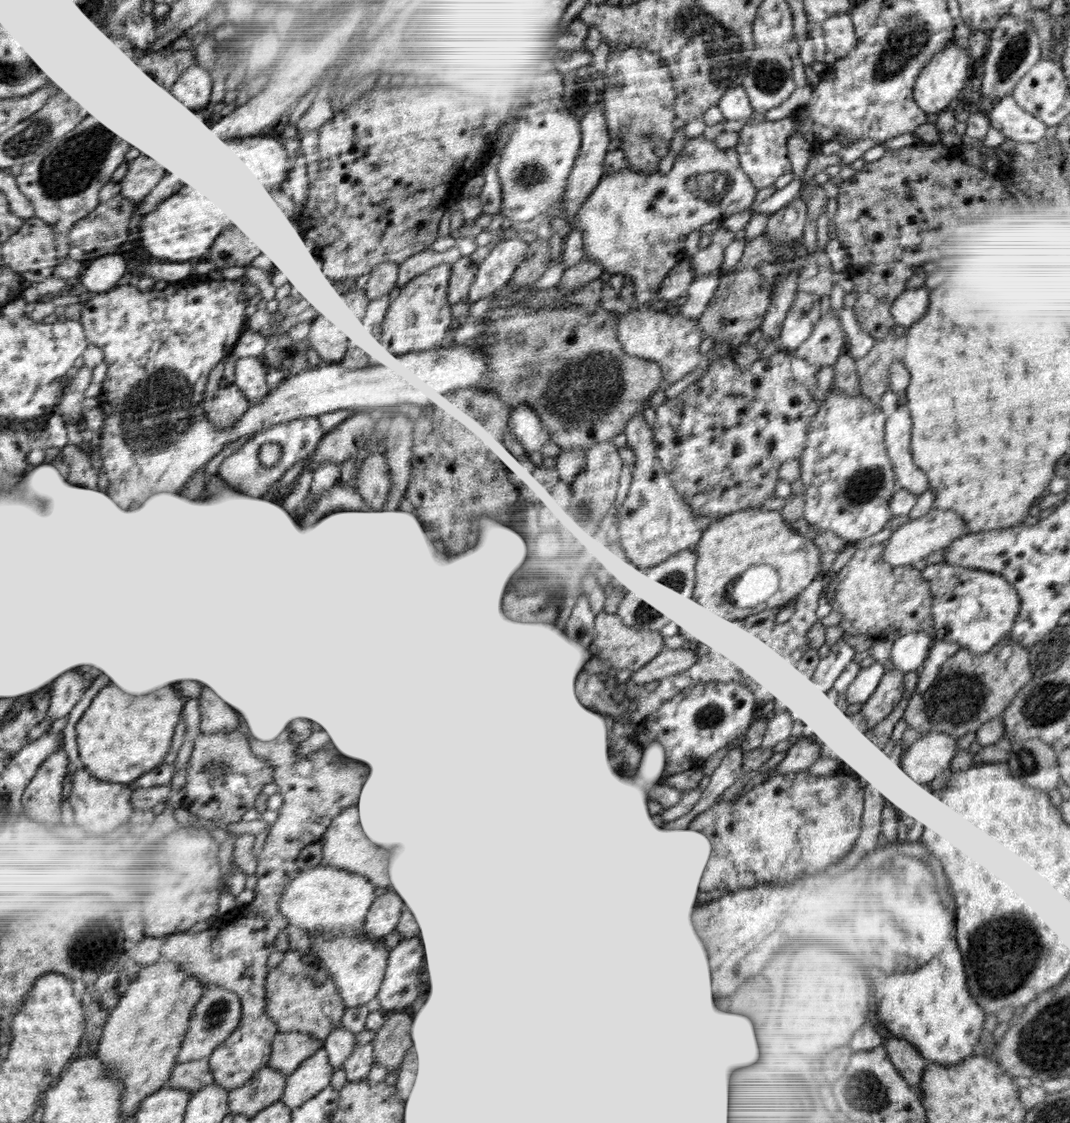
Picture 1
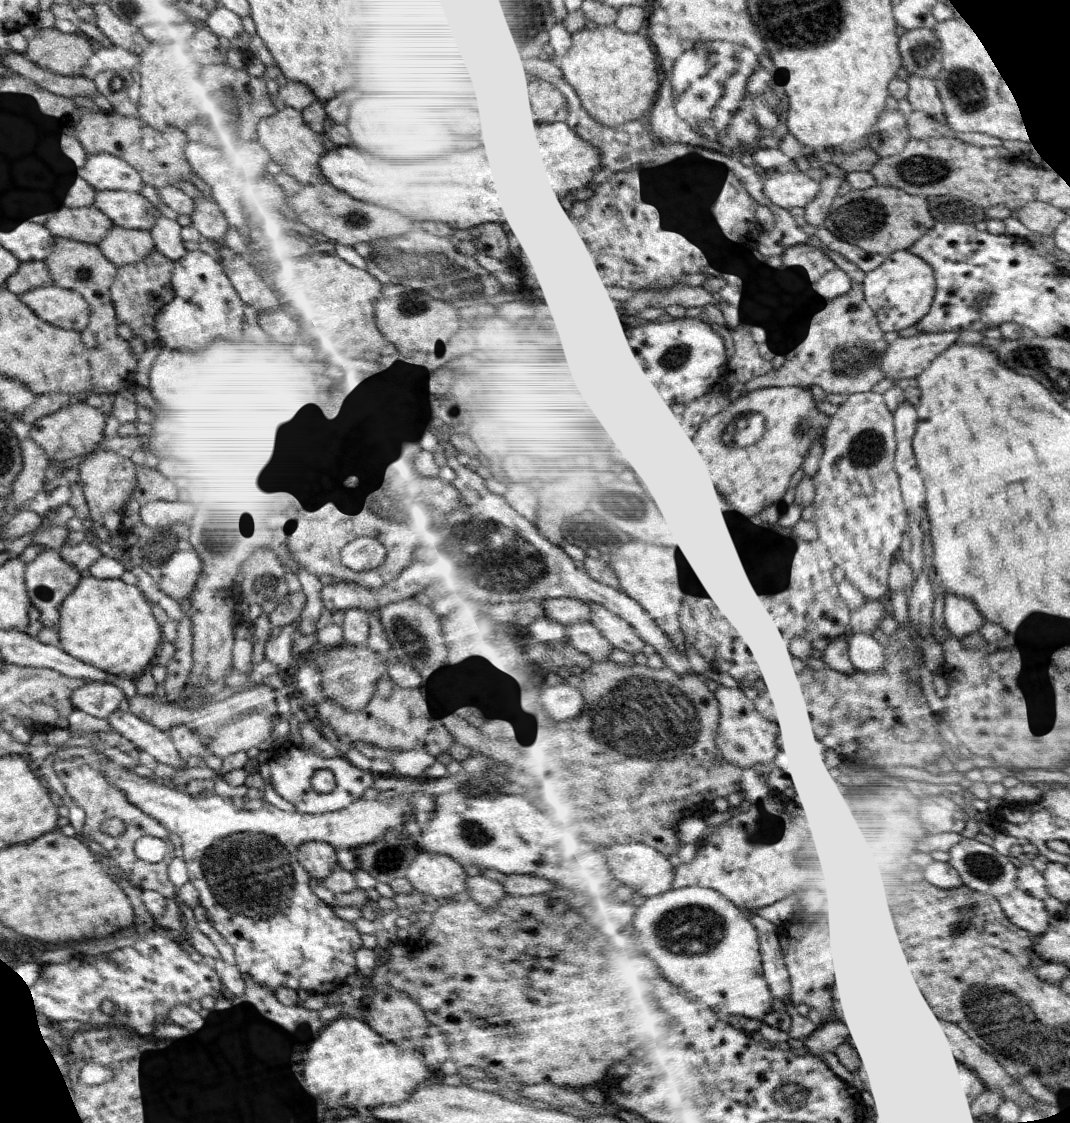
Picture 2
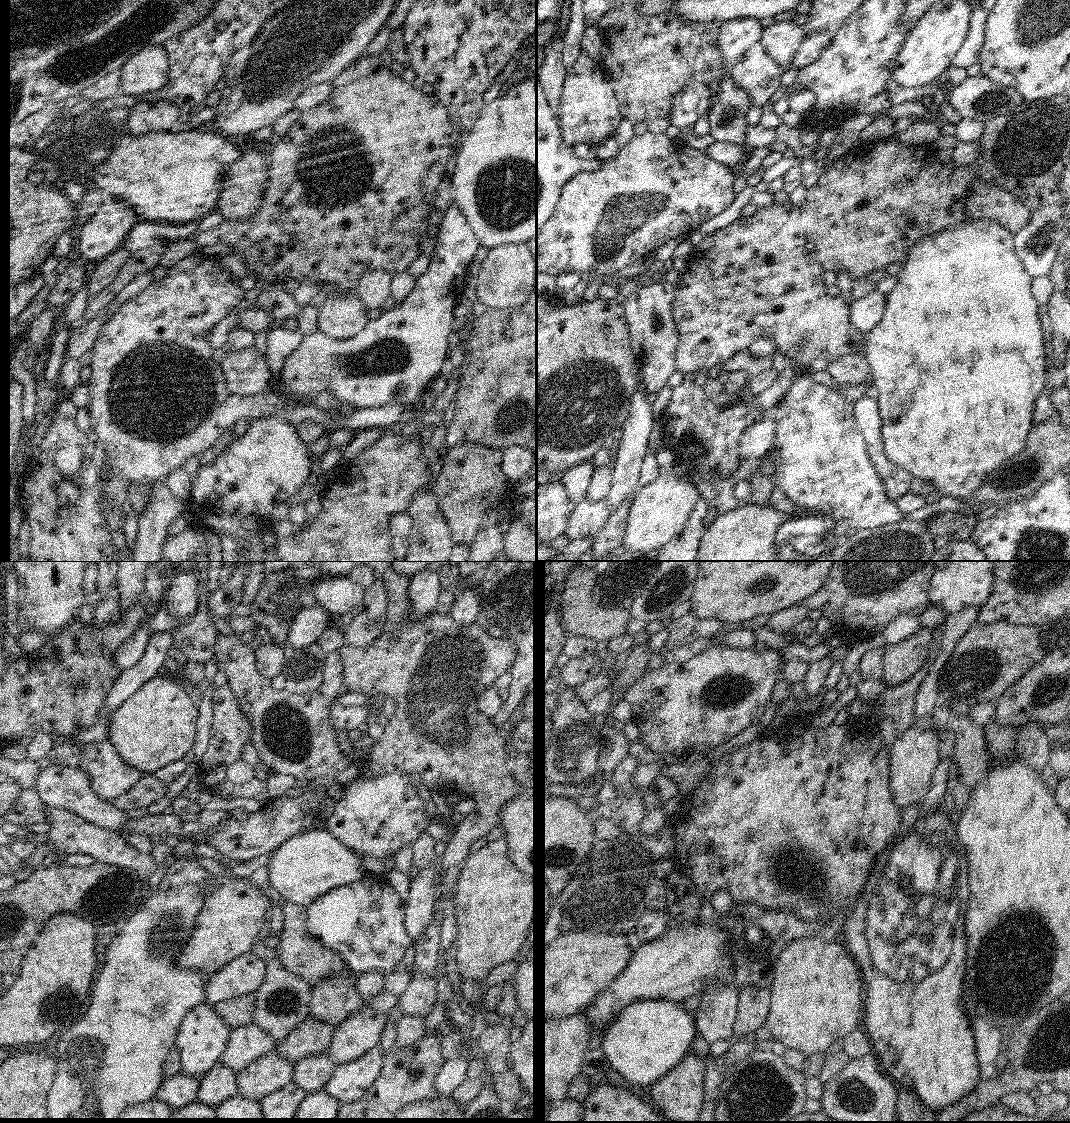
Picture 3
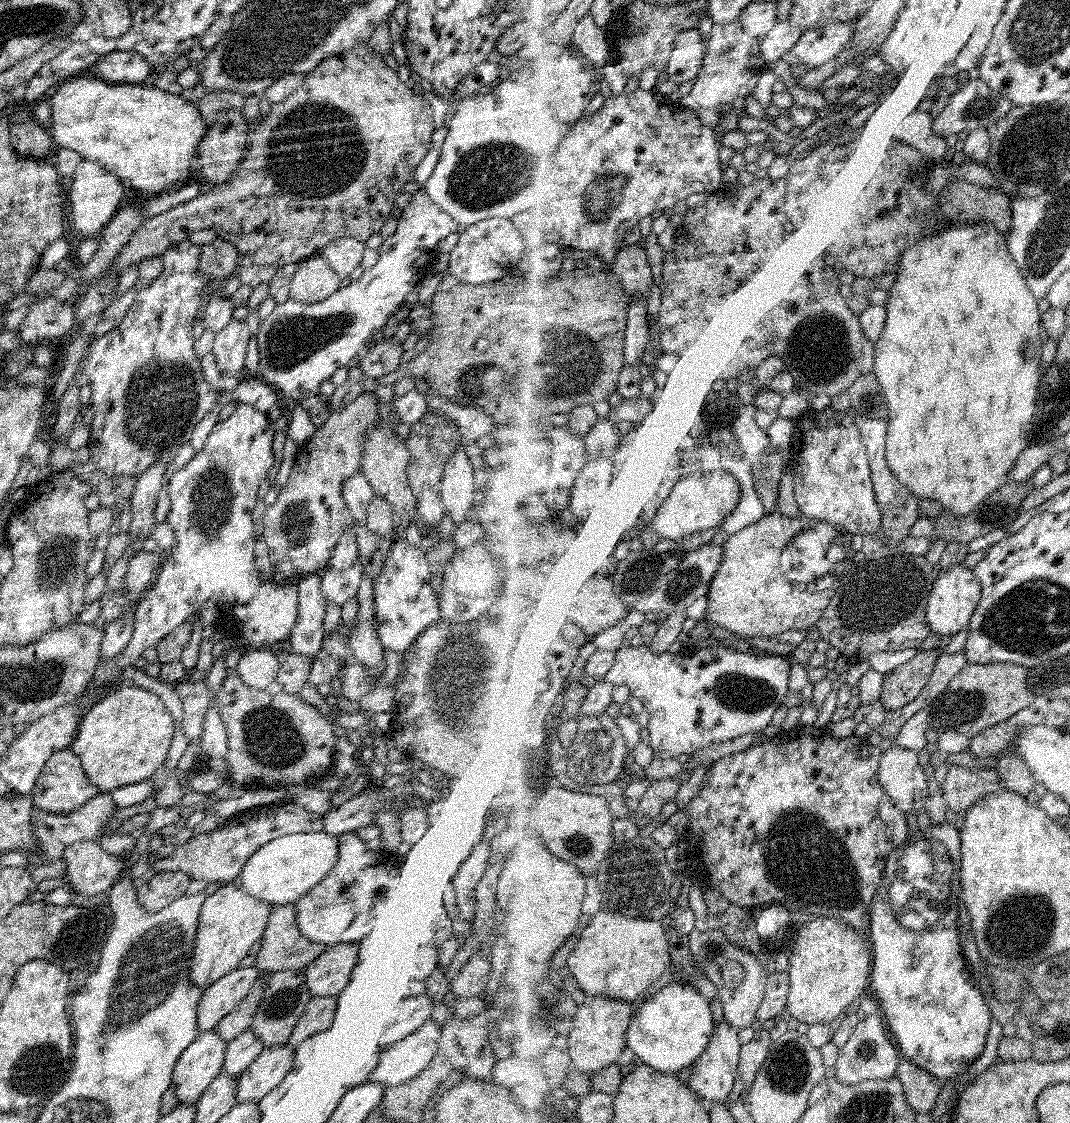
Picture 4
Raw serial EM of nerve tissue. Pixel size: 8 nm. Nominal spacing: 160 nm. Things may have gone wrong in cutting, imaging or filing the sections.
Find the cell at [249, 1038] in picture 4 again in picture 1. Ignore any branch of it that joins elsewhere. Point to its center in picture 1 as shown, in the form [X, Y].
[208, 1108]

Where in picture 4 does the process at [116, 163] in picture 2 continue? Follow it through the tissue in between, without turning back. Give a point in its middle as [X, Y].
[404, 1062]

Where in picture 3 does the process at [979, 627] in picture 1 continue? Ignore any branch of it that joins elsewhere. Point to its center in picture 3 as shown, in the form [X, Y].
[963, 580]

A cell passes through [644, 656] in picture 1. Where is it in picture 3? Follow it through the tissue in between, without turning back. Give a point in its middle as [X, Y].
[580, 617]

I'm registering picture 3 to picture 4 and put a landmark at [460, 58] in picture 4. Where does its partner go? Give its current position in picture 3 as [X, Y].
[466, 59]

